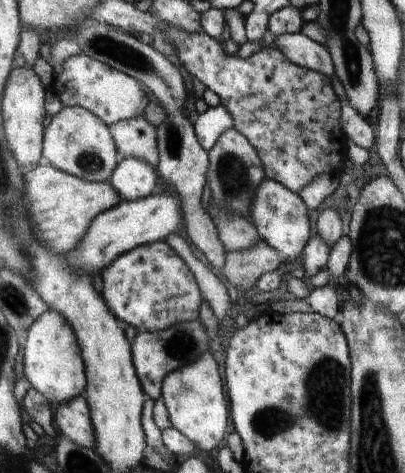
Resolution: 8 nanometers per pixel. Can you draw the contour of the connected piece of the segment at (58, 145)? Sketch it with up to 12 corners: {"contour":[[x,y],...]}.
{"contour":[[63,107],[44,132],[54,168],[110,180],[120,162],[109,128]]}

